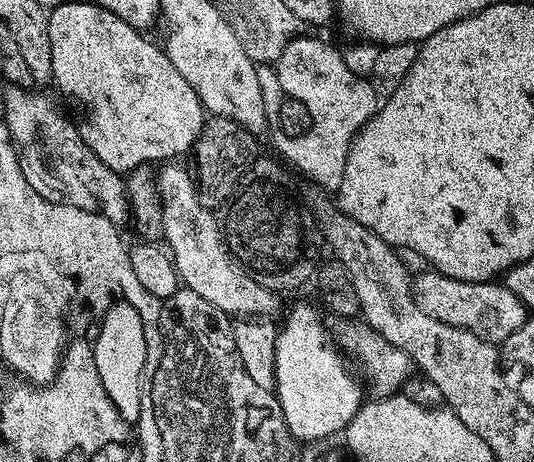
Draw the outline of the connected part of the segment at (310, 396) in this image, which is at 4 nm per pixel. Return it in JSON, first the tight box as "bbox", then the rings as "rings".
{"bbox":[273,302,364,444],"rings":[[[306,302],[296,303],[287,312],[282,326],[280,322],[277,327],[273,391],[278,395],[290,434],[302,444],[318,442],[333,434],[341,435],[364,401],[363,383],[353,369],[350,371],[346,367],[347,359],[338,349],[328,326],[326,330],[322,323],[323,311],[315,306]]]}

